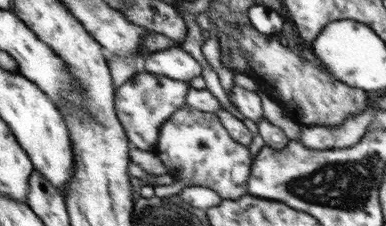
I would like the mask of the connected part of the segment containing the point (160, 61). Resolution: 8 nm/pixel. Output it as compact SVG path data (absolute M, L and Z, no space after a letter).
M172 47L147 53L142 59L142 71L189 83L201 75L201 65L183 48Z

